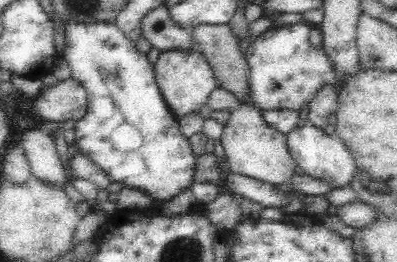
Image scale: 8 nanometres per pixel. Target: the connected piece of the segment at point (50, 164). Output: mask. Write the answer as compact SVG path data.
M30 127L20 133L18 138L24 148L31 174L48 184L63 187L70 173L64 169L52 135L43 127Z

